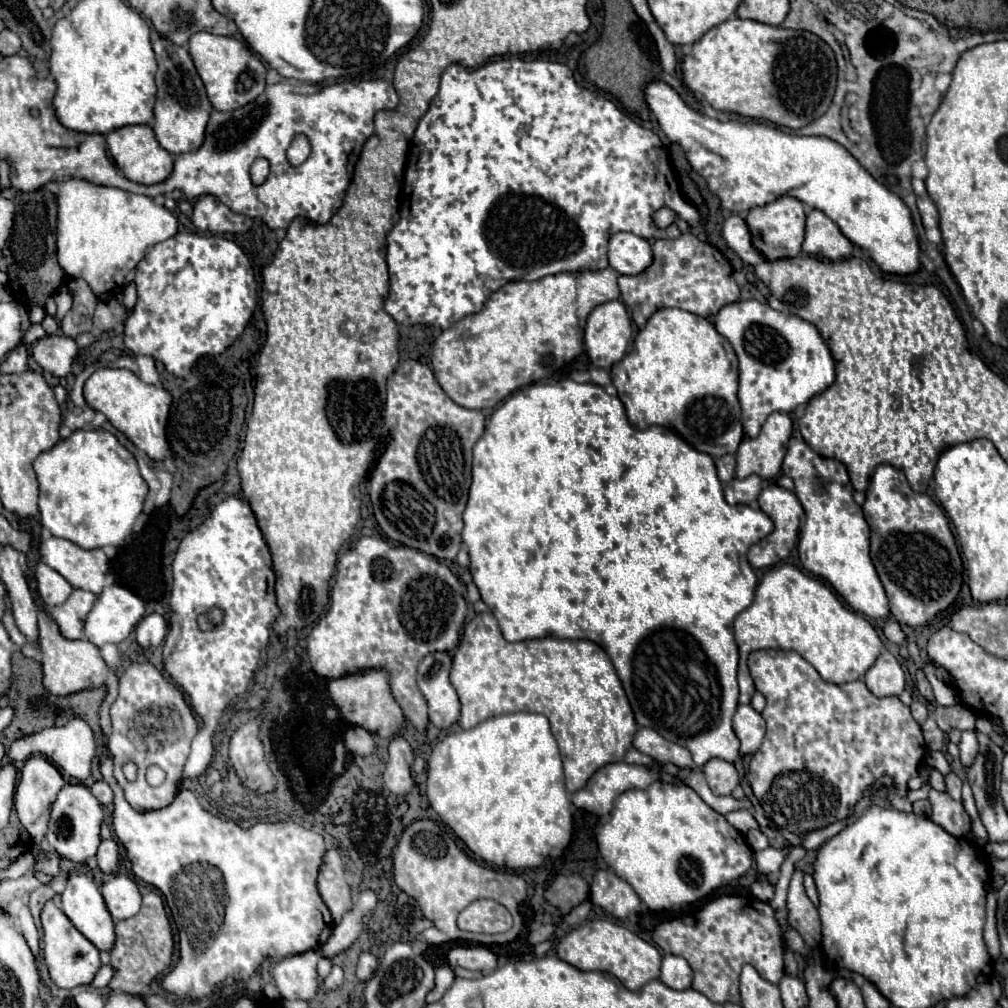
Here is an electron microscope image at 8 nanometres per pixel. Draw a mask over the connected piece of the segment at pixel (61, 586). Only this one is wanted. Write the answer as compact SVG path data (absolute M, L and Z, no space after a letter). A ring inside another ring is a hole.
M38 562L36 566L36 580L38 580L38 592L44 604L50 608L64 602L72 592L72 586L68 584L68 580L62 578L56 570L52 570L44 562Z

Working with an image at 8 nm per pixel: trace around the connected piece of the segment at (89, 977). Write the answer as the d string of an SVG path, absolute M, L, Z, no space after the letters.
M46 902L42 910L42 928L44 928L44 960L50 972L50 978L60 988L74 988L74 986L86 986L92 984L96 972L100 970L100 952L94 948L90 940L86 940L74 924L66 918L66 914L60 912L60 908L54 902Z

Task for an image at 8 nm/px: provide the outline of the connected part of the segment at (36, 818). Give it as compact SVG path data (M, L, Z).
M32 756L32 758L26 760L26 764L24 764L24 768L22 768L22 778L20 778L18 786L16 786L14 806L16 806L16 810L18 810L18 818L20 818L22 826L30 832L30 836L32 836L34 842L44 840L52 802L56 800L56 794L62 790L64 784L66 784L66 780L64 780L64 776L60 774L60 770L58 770L52 762L48 762L44 756Z

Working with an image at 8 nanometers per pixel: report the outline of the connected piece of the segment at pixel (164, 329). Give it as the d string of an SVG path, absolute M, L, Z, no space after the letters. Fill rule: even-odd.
M180 232L156 246L152 246L146 258L136 266L136 292L138 302L134 314L124 324L124 346L132 354L152 356L160 360L174 376L188 378L190 368L202 356L222 354L244 332L259 302L252 264L244 250L216 234L188 234Z

